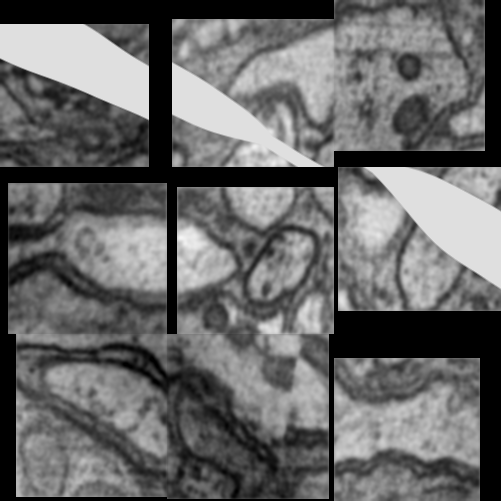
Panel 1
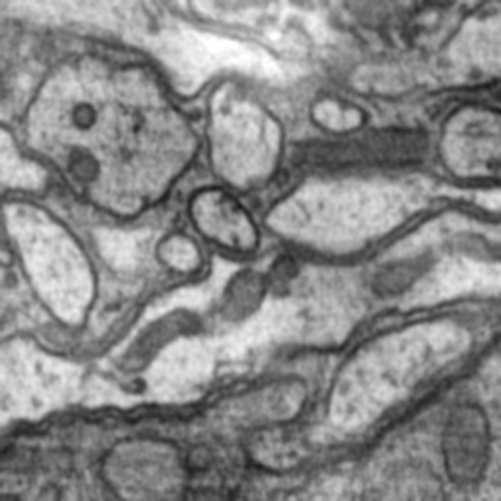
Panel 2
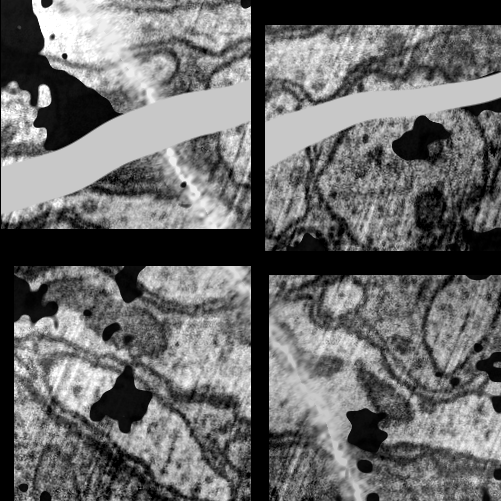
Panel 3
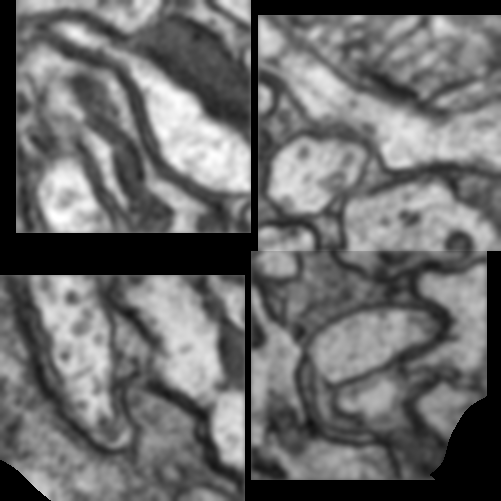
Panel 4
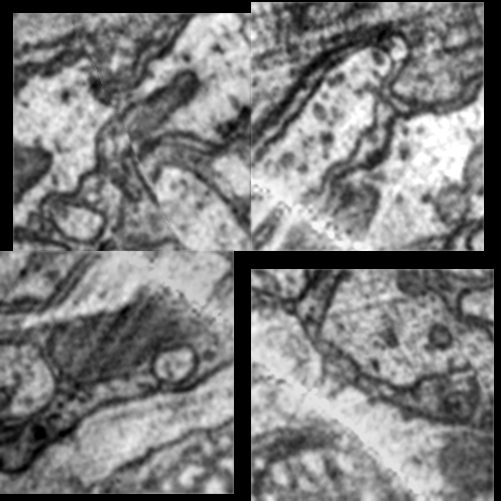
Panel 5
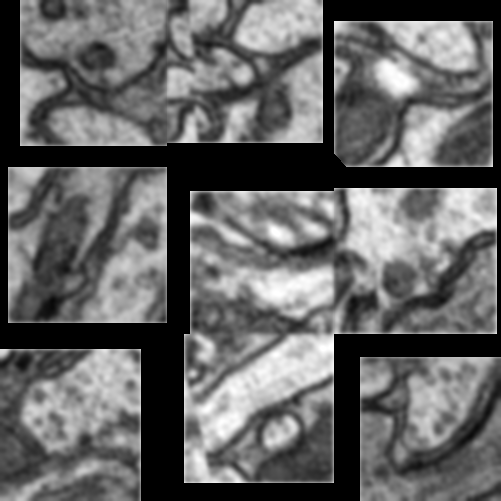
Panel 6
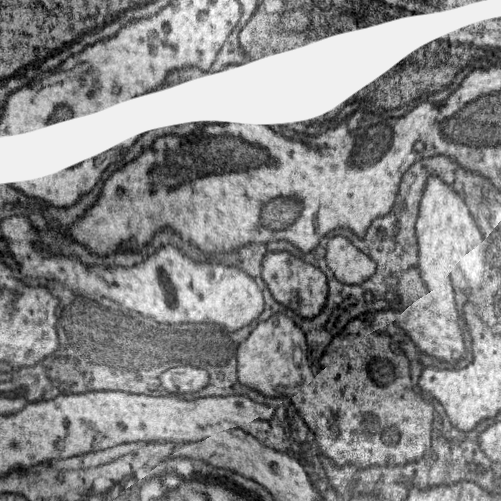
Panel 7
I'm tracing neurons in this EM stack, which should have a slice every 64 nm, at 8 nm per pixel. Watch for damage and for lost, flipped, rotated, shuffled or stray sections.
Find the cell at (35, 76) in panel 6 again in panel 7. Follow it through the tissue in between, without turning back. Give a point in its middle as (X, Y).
(476, 392)

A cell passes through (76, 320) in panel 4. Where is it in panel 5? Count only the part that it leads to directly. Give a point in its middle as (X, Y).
(293, 168)

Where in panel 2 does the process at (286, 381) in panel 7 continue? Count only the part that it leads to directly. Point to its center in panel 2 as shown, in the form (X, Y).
(244, 140)

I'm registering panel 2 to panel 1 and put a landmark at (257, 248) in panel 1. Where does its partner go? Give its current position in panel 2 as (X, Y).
(248, 206)

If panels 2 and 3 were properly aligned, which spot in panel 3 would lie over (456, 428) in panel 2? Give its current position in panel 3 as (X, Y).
(68, 468)

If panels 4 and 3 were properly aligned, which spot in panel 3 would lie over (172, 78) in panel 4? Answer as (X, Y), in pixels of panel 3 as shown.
(116, 196)

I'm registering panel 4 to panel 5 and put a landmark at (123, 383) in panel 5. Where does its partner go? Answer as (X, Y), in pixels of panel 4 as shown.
(221, 30)

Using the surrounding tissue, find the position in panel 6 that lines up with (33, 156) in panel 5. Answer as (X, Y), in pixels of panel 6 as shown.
(412, 217)

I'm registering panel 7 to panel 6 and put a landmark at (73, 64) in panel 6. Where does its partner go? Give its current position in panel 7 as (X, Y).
(407, 381)

